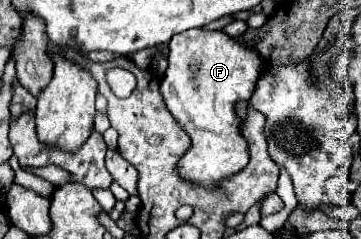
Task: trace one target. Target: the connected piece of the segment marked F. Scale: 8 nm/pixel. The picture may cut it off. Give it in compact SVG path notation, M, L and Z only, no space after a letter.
M186 30L184 36L172 38L168 48L168 70L160 82L160 92L168 112L190 136L190 148L178 160L176 172L196 186L214 190L250 162L236 104L248 100L256 90L264 60L254 48L228 36L224 30Z

